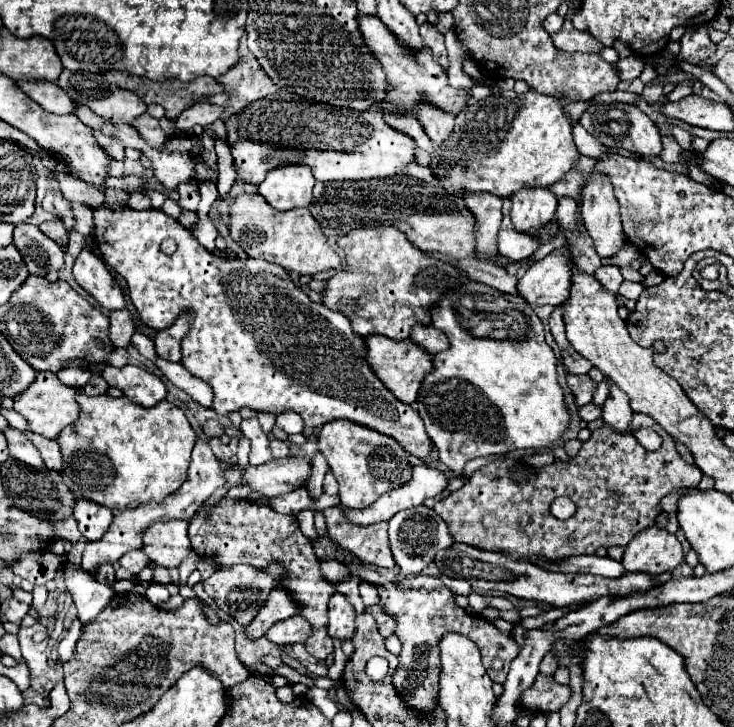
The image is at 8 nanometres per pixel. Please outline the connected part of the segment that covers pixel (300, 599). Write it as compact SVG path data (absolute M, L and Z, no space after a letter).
M222 499L216 509L212 509L212 515L216 511L216 525L188 525L188 537L192 543L192 549L200 557L212 557L218 567L230 567L236 563L246 563L258 569L266 569L268 563L282 563L286 575L282 577L286 581L286 591L290 591L290 597L302 605L302 617L312 625L312 635L306 639L304 647L310 655L324 661L328 653L334 651L332 639L326 631L326 611L328 611L328 599L336 593L336 589L322 579L320 563L312 551L310 539L300 533L298 519L294 515L280 515L270 505L258 505L248 499L232 501Z

